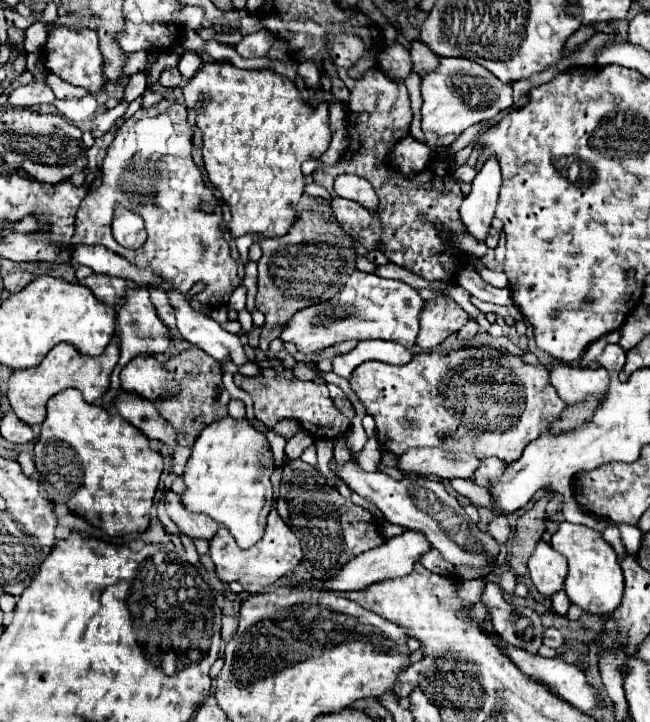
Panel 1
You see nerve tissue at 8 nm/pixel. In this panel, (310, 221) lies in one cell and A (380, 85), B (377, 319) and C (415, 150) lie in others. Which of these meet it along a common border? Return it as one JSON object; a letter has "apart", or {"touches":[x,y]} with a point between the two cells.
{"A":{"touches":[341,225]},"B":{"touches":[297,311]},"C":"apart"}

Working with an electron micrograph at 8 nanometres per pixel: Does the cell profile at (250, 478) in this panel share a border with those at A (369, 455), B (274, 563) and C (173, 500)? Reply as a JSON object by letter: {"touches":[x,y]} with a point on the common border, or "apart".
{"A":"apart","B":{"touches":[237,542]},"C":{"touches":[199,513]}}

